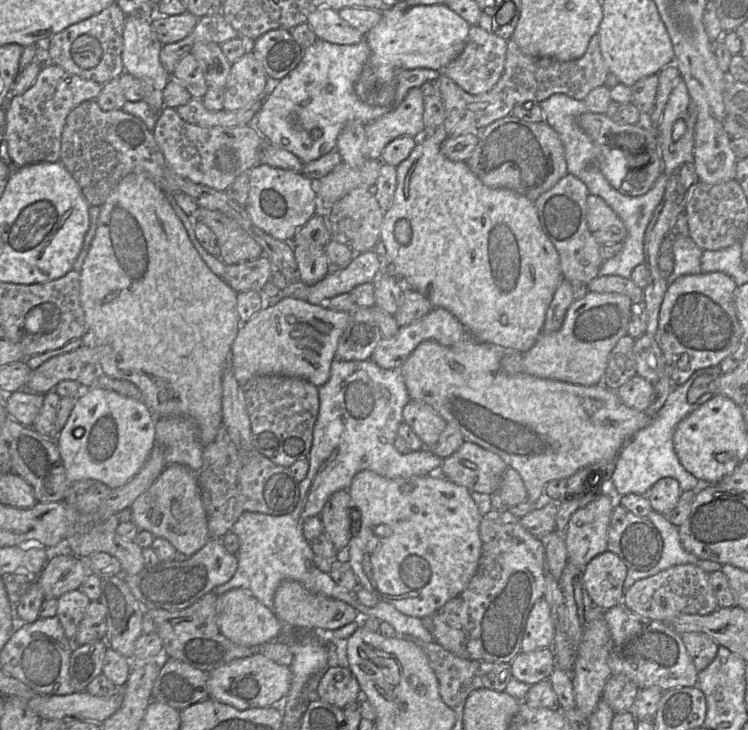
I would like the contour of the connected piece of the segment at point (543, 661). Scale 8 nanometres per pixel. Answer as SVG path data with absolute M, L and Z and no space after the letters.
M551 647L532 652L520 652L511 661L512 676L530 686L548 679L556 667L555 655Z

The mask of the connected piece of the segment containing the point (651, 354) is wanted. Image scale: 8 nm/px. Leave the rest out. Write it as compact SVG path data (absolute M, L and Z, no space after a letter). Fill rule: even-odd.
M644 333L635 339L633 354L637 375L643 377L654 386L662 376L665 367L664 357L655 338Z

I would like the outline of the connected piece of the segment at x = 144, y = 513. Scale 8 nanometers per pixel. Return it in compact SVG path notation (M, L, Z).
M167 465L150 488L137 497L130 508L131 521L139 530L147 530L155 537L165 538L187 557L191 557L211 539L198 473L185 465Z

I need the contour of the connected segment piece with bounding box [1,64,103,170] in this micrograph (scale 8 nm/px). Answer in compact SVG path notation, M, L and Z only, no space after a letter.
M56 64L40 70L33 85L23 94L10 96L6 107L1 154L11 170L38 162L60 159L61 136L68 114L84 101L96 100L103 85L68 73Z

